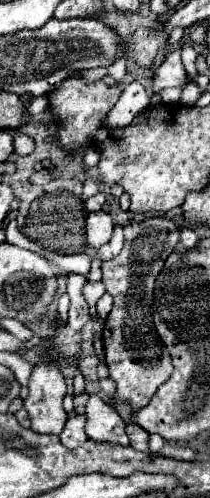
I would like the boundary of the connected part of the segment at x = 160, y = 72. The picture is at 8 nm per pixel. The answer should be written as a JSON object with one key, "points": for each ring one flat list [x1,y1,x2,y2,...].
{"points":[[180,46,166,54,162,64,154,70,154,78,152,78,154,94,158,94,164,88,172,88,172,86,180,86,180,88,186,86,186,70,180,60]]}

